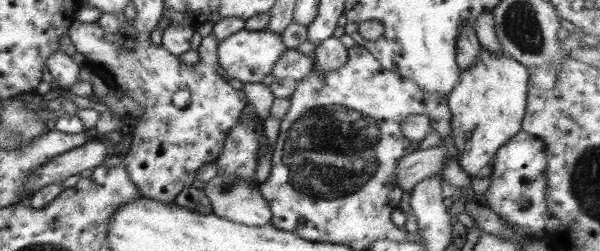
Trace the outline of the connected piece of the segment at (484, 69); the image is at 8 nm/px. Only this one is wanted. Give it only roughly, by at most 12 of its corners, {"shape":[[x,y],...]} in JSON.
{"shape":[[480,48],[446,96],[459,166],[521,131],[527,70]]}

